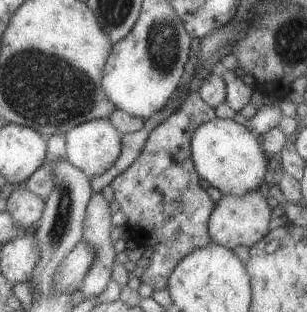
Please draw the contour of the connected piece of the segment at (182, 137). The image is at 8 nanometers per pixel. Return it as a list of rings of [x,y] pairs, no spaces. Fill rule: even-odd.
[[[200,90],[193,91],[187,97],[184,106],[152,131],[141,155],[111,184],[115,198],[120,202],[121,210],[129,217],[129,221],[134,221],[135,229],[139,229],[139,233],[151,233],[149,241],[153,241],[155,254],[152,255],[150,266],[142,277],[142,283],[149,283],[156,290],[170,290],[171,278],[179,265],[183,263],[183,259],[190,256],[191,253],[195,253],[197,249],[209,247],[214,242],[214,237],[211,235],[211,220],[215,209],[218,208],[218,202],[201,185],[203,177],[199,173],[194,159],[194,139],[195,133],[203,125],[216,119],[217,109],[215,106],[209,105],[205,101]]]

